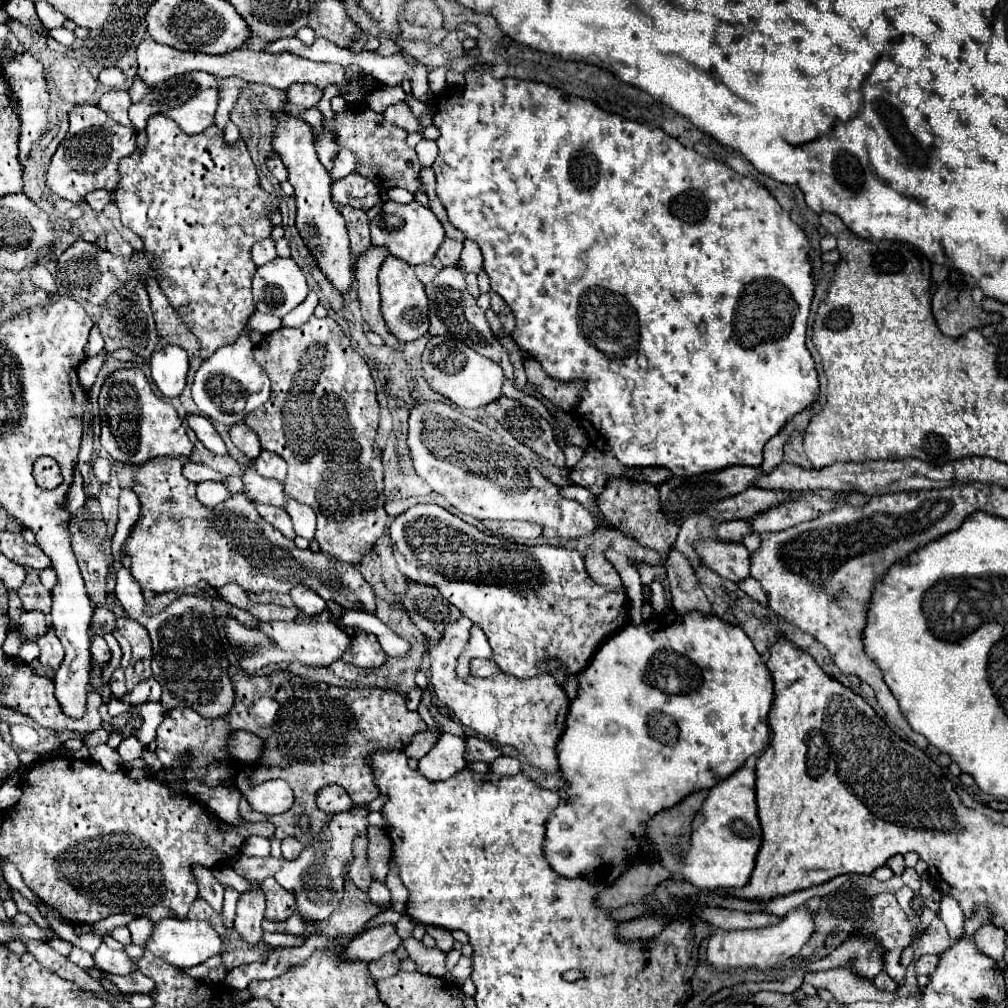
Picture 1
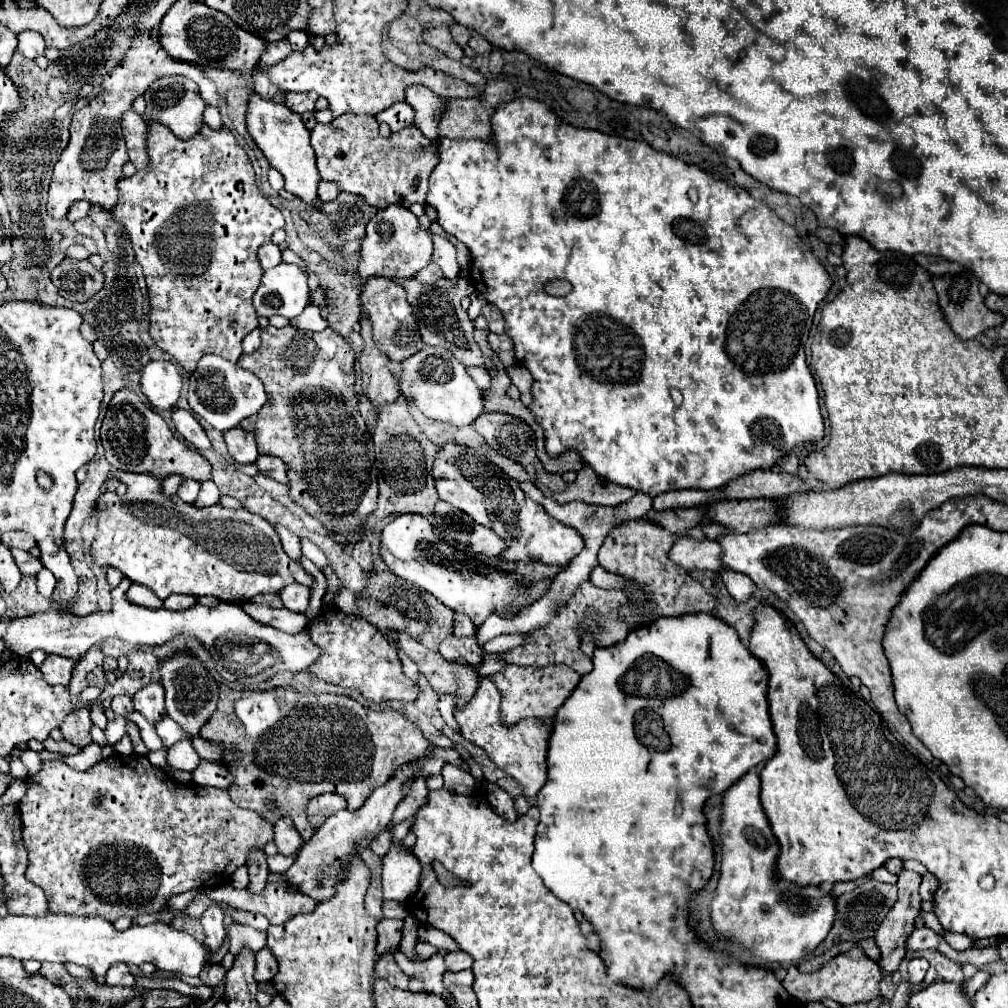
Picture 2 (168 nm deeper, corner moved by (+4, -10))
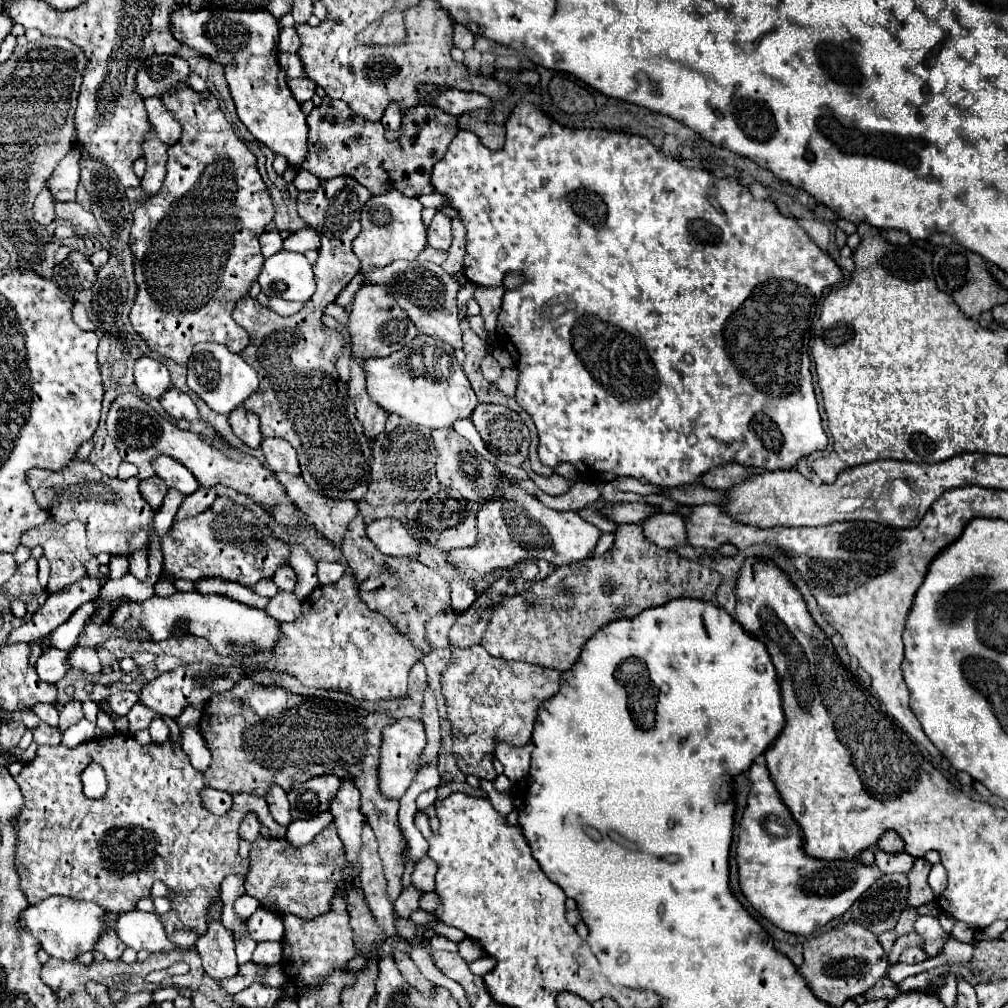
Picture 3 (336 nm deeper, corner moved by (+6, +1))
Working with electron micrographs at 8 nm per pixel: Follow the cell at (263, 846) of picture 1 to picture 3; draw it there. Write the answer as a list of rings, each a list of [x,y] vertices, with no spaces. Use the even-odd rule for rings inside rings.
[[[321,812],[321,816],[313,816],[309,820],[295,820],[289,824],[289,830],[287,830],[287,840],[293,844],[293,846],[301,846],[301,844],[307,844],[315,838],[315,834],[323,832],[327,826],[331,824],[331,812]]]

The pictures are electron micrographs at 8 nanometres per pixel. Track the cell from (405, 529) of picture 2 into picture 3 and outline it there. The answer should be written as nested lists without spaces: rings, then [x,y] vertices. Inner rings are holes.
[[[393,518],[373,520],[365,526],[369,540],[387,556],[415,556],[417,540],[409,532],[407,524],[401,524]]]

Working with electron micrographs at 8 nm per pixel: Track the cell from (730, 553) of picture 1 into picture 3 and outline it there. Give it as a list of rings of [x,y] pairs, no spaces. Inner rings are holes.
[[[655,512],[641,522],[645,536],[661,548],[673,550],[679,544],[685,544],[685,524],[683,518],[675,512]]]

